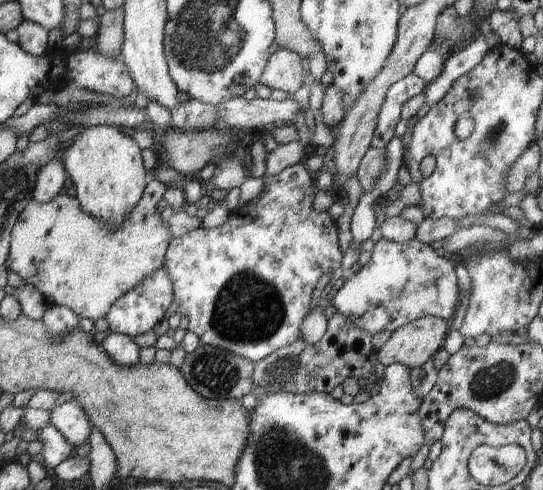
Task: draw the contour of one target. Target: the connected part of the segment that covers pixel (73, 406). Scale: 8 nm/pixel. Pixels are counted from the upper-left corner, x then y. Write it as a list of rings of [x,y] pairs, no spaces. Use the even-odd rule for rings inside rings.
[[[71,400],[59,407],[53,406],[50,421],[71,446],[77,447],[88,442],[90,420],[77,401]]]

